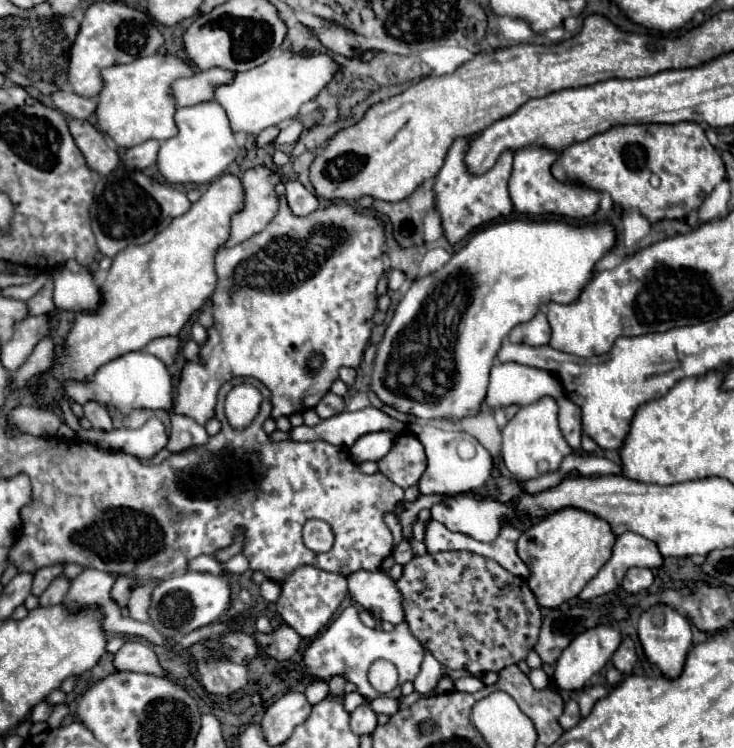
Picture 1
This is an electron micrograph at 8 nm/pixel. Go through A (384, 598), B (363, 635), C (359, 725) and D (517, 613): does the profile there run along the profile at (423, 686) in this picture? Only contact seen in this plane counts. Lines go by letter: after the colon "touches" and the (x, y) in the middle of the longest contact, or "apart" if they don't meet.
A: apart
B: touches (420, 665)
C: apart
D: touches (433, 656)

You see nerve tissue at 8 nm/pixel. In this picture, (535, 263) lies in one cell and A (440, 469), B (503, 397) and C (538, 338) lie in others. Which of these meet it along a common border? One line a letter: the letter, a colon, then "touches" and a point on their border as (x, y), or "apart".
A: touches (427, 420)
B: touches (488, 383)
C: touches (521, 322)

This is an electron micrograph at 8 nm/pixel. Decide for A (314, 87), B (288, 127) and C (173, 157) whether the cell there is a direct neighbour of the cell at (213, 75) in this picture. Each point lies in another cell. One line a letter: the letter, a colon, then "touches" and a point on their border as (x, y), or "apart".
A: touches (223, 84)
B: apart
C: touches (196, 103)

